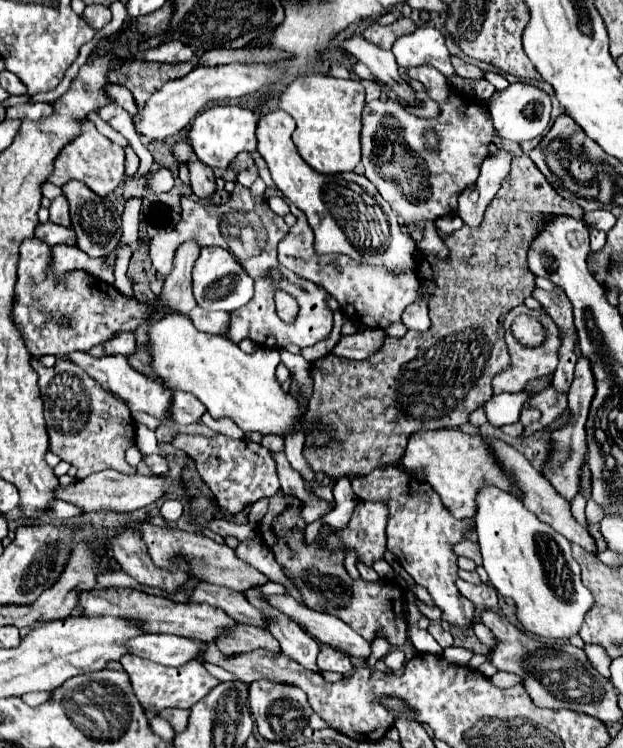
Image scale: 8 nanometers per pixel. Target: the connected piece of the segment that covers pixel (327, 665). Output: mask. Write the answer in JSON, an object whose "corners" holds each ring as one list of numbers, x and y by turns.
{"corners":[[321,648,319,656,317,656,317,664,321,670,331,670,331,672,339,672,343,676,347,676,351,672,351,662,349,662,349,656,347,654,341,654,341,650,335,650,335,648]]}

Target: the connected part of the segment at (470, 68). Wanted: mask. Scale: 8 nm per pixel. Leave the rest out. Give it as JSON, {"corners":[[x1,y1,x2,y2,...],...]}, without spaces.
{"corners":[[451,58,451,62,453,62,453,66,455,66,455,70,457,70,457,74,459,76,463,76,463,78,481,78,481,70,477,70,473,64,467,64,467,62,463,62,461,58]]}

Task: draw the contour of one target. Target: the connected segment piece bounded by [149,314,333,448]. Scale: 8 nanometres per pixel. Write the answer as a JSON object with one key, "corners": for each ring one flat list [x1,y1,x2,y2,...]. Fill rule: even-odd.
{"corners":[[179,314,165,316,151,324,149,348,153,354,153,372,171,390,183,390,197,396,213,418,227,416,243,432,261,432,287,438,295,430,313,438,313,446,323,448,333,442,333,436,321,424,321,420,305,422,301,402,295,394,285,392,277,382,275,368,281,362,277,350,259,348,253,354,245,354,237,344,225,336,207,334,195,330,191,320]]}

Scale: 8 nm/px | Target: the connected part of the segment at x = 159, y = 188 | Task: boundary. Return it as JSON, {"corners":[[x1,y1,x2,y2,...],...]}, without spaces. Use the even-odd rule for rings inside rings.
{"corners":[[156,162,151,166,151,177,147,176,147,186,155,193,168,192,173,188,174,179,172,172,166,168,159,168,156,170],[167,182,167,184,165,184]]}

